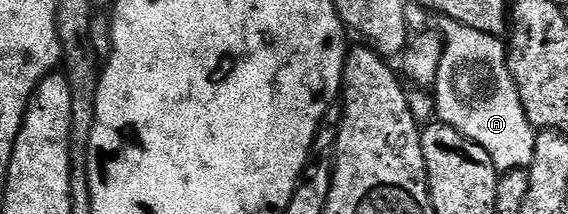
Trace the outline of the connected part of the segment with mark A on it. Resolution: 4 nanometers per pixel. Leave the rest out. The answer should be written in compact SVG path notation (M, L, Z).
M442 17L436 25L445 43L443 59L438 69L437 81L434 86L435 114L439 122L458 129L470 141L482 145L486 153L490 153L492 164L497 172L522 171L528 169L534 158L537 128L526 117L526 109L522 109L522 101L517 85L513 81L507 65L507 46L496 35L481 33L478 29L462 25L453 19Z

